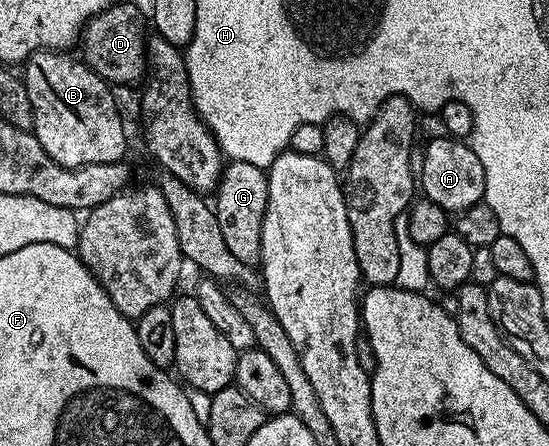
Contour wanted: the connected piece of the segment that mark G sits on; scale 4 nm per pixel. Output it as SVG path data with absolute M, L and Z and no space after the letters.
M229 162L222 169L221 180L217 183L215 191L215 209L219 220L219 232L223 232L223 241L227 243L228 250L243 264L256 267L261 261L261 241L263 240L263 216L267 212L267 188L269 187L269 175L264 169L255 164L243 164L242 162Z

